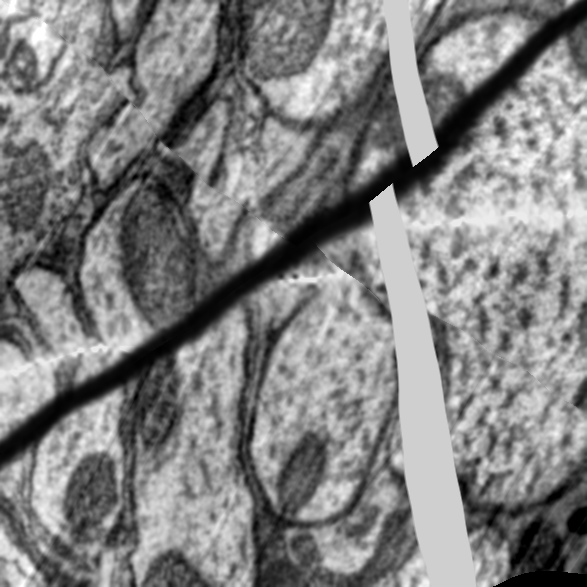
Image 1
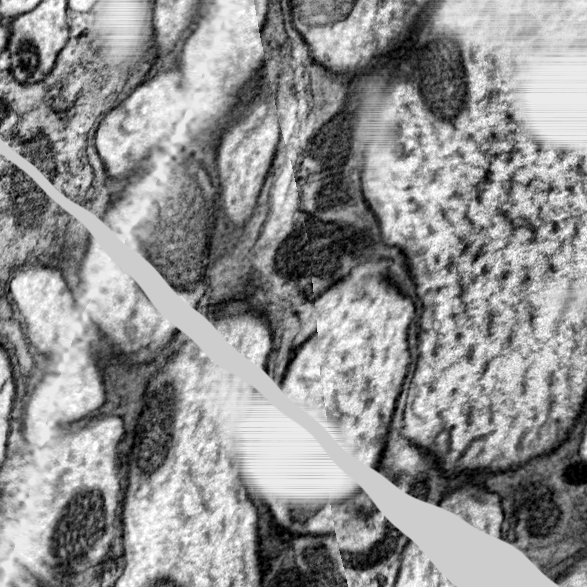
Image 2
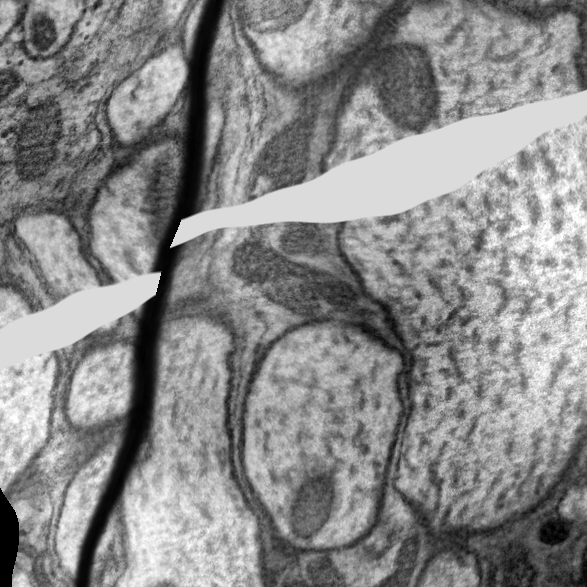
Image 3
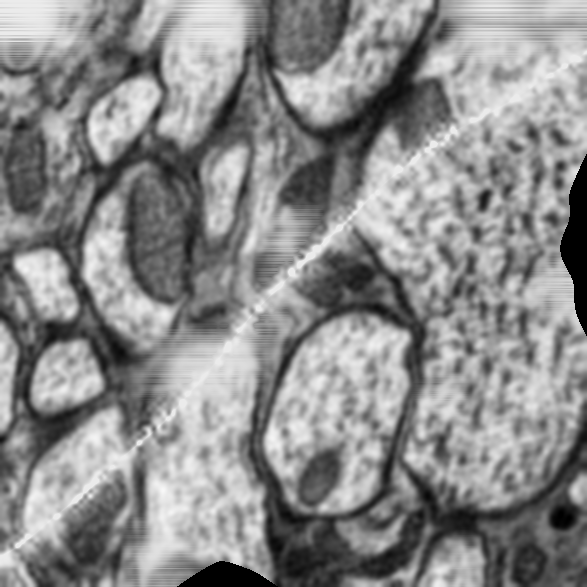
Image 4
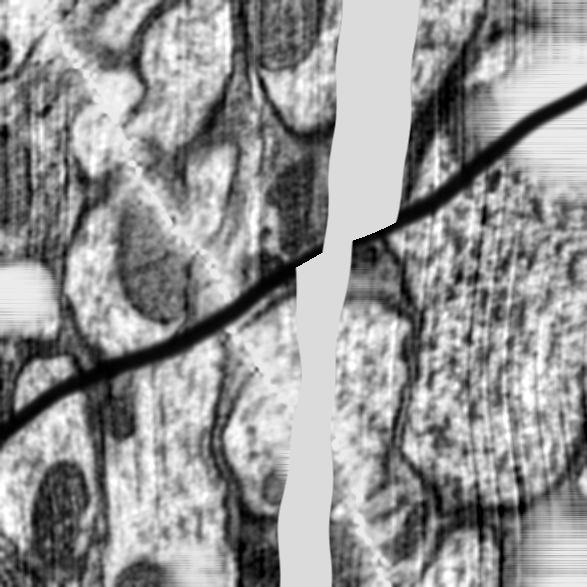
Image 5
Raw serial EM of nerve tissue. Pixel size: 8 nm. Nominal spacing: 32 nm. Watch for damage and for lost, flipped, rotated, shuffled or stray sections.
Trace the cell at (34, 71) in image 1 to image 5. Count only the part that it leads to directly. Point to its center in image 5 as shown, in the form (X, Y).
(16, 23)

